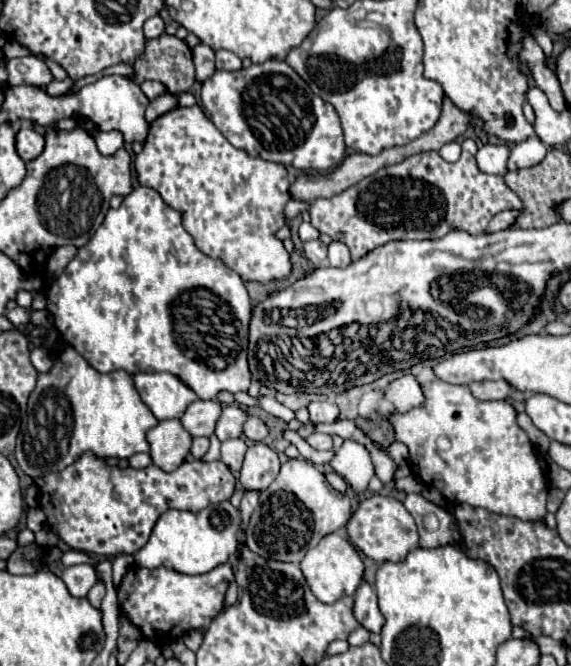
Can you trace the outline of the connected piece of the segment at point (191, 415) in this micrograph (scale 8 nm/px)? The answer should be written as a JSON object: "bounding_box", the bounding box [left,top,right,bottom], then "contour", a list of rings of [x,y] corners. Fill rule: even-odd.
{"bounding_box":[181,400,221,436],"contour":[[[195,400],[187,406],[181,416],[183,428],[191,436],[211,436],[215,430],[215,422],[221,414],[221,406],[215,400]]]}

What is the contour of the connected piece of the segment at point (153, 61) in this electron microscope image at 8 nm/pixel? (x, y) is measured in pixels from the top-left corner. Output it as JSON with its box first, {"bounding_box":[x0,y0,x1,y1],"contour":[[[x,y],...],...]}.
{"bounding_box":[135,34,195,94],"contour":[[[161,34],[145,42],[145,52],[135,60],[135,82],[157,80],[169,92],[181,94],[195,84],[195,68],[189,46],[177,36]]]}

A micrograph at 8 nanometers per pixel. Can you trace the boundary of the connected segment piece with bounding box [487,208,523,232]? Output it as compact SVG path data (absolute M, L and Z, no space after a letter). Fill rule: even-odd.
M523 208L519 210L503 210L499 212L487 226L487 232L499 232L499 230L505 230L505 228L511 228L517 220L517 216L523 214Z

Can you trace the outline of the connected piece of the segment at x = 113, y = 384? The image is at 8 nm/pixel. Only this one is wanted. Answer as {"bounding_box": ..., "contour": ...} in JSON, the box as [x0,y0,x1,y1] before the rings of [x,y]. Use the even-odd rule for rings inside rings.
{"bounding_box":[15,346,157,478],"contour":[[[67,346],[57,354],[53,368],[37,378],[37,386],[29,396],[27,422],[19,430],[15,458],[29,478],[59,472],[85,452],[97,458],[131,458],[137,452],[149,452],[145,434],[157,422],[139,398],[129,372],[99,374],[81,354]]]}

